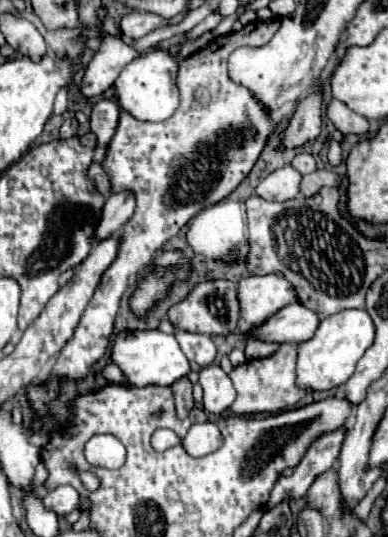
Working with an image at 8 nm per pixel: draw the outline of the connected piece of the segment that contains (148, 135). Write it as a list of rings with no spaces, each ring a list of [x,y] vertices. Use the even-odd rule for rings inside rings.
[[[257,20],[257,22],[243,26],[243,30],[239,30],[239,32],[231,32],[227,36],[213,38],[205,48],[191,54],[179,66],[179,74],[177,74],[177,78],[179,78],[179,108],[165,122],[157,122],[157,124],[155,122],[141,122],[121,110],[119,126],[107,146],[107,158],[103,160],[103,168],[111,178],[113,192],[129,190],[131,194],[135,194],[137,208],[135,208],[135,214],[131,216],[131,220],[123,226],[121,248],[119,248],[117,260],[105,270],[89,306],[85,308],[85,312],[79,320],[79,326],[75,328],[73,338],[57,354],[51,374],[47,376],[45,382],[25,388],[27,402],[35,414],[35,418],[29,424],[31,430],[41,430],[45,426],[45,418],[49,416],[49,404],[59,396],[59,390],[65,380],[85,380],[91,374],[93,364],[97,364],[107,354],[109,344],[111,344],[113,322],[117,316],[119,300],[127,288],[129,276],[133,276],[141,268],[145,268],[151,262],[153,254],[171,236],[175,236],[195,214],[199,214],[203,208],[217,204],[219,200],[229,196],[239,186],[239,182],[249,174],[249,170],[253,168],[255,160],[259,158],[259,154],[261,154],[261,150],[275,126],[271,124],[269,112],[251,96],[251,92],[245,86],[231,82],[231,78],[227,74],[227,58],[239,46],[265,46],[273,38],[275,32],[277,32],[277,20],[271,24]]]

